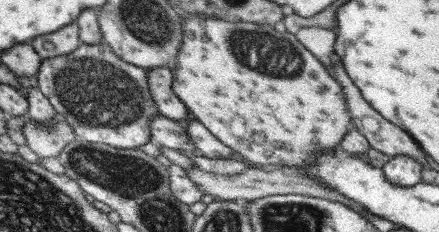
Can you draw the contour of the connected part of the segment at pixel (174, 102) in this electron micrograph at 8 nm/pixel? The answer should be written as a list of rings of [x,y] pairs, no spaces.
[[[168,68],[146,70],[147,88],[157,107],[158,114],[165,118],[184,123],[189,118],[186,106],[171,90],[172,71]]]

